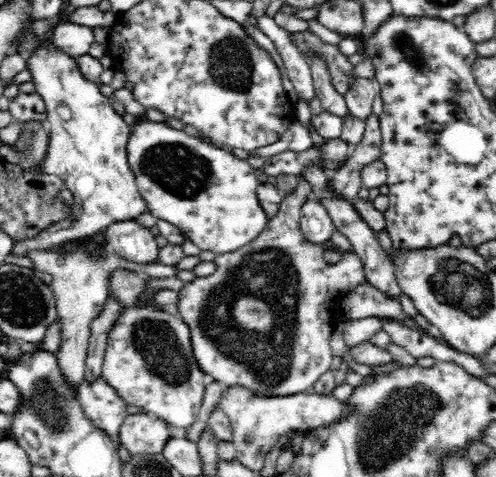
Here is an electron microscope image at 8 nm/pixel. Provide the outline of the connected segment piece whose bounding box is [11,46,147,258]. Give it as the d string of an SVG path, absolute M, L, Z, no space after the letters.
M40 46L37 54L28 59L27 69L32 72L36 93L45 101L48 110L46 123L51 130L50 146L48 146L48 154L46 154L42 169L49 175L61 178L72 193L72 203L70 216L43 228L32 238L15 241L11 247L11 255L16 258L26 258L26 254L30 254L34 250L52 252L73 240L80 242L87 237L96 235L100 230L103 231L109 224L136 220L136 216L147 211L146 200L137 188L135 174L130 168L127 157L126 145L132 130L112 108L109 92L98 89L96 84L84 79L75 58L66 55L54 46L47 50Z

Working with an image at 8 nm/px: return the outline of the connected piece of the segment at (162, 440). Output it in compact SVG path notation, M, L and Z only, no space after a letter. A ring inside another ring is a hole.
M129 414L117 434L119 446L126 448L131 456L161 454L170 438L168 423L152 414Z

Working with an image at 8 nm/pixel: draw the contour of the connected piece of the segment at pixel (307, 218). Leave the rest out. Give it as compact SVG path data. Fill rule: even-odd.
M312 196L302 204L300 228L312 243L330 240L335 226L327 210Z

